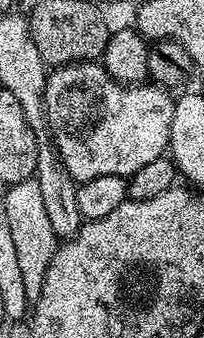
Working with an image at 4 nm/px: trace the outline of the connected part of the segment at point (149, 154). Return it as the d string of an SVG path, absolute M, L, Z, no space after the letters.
M71 61L69 65L59 65L46 78L46 115L50 132L56 142L56 148L61 154L63 163L67 167L68 175L77 183L96 179L100 175L120 175L129 179L140 167L152 163L152 159L163 156L170 147L170 132L172 131L172 111L174 110L175 98L167 90L153 84L122 85L112 75L108 75L106 68L98 61Z

